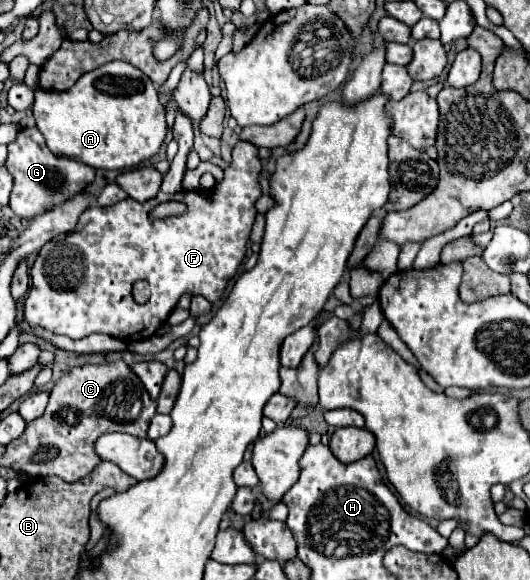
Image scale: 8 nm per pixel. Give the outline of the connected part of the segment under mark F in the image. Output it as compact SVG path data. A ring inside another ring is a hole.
M240 140L232 150L232 164L224 170L224 180L214 188L214 196L204 196L200 192L188 190L176 194L158 192L158 196L148 202L126 198L124 202L106 208L88 208L76 224L78 230L56 236L42 246L30 272L30 292L24 300L24 320L32 328L40 326L72 340L102 332L124 342L134 342L156 334L156 330L166 324L168 314L176 308L184 292L190 292L192 296L200 294L208 302L216 302L238 272L238 266L242 264L242 258L246 254L246 240L256 216L254 202L262 194L258 186L260 172L262 164L258 158L258 150L252 144ZM172 200L186 204L186 212L168 218L150 216L152 208ZM136 280L146 280L150 284L152 294L146 304L138 304L132 298L132 286Z

